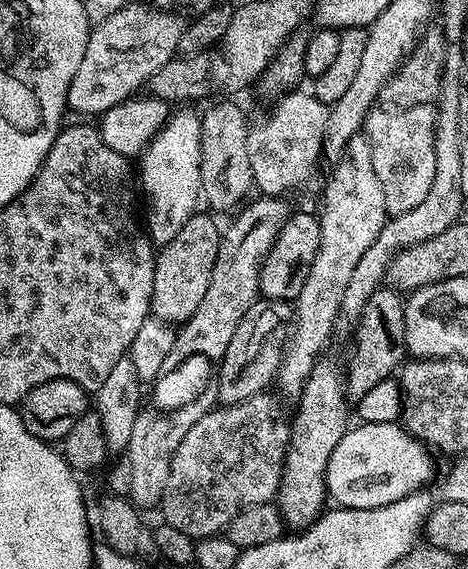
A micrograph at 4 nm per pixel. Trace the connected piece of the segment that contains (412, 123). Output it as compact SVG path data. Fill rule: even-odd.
M376 105L365 116L362 134L370 141L374 173L378 173L378 181L382 184L382 197L386 197L389 216L414 209L414 205L419 205L422 197L430 193L430 185L434 185L435 133L436 109L432 105L403 109Z

